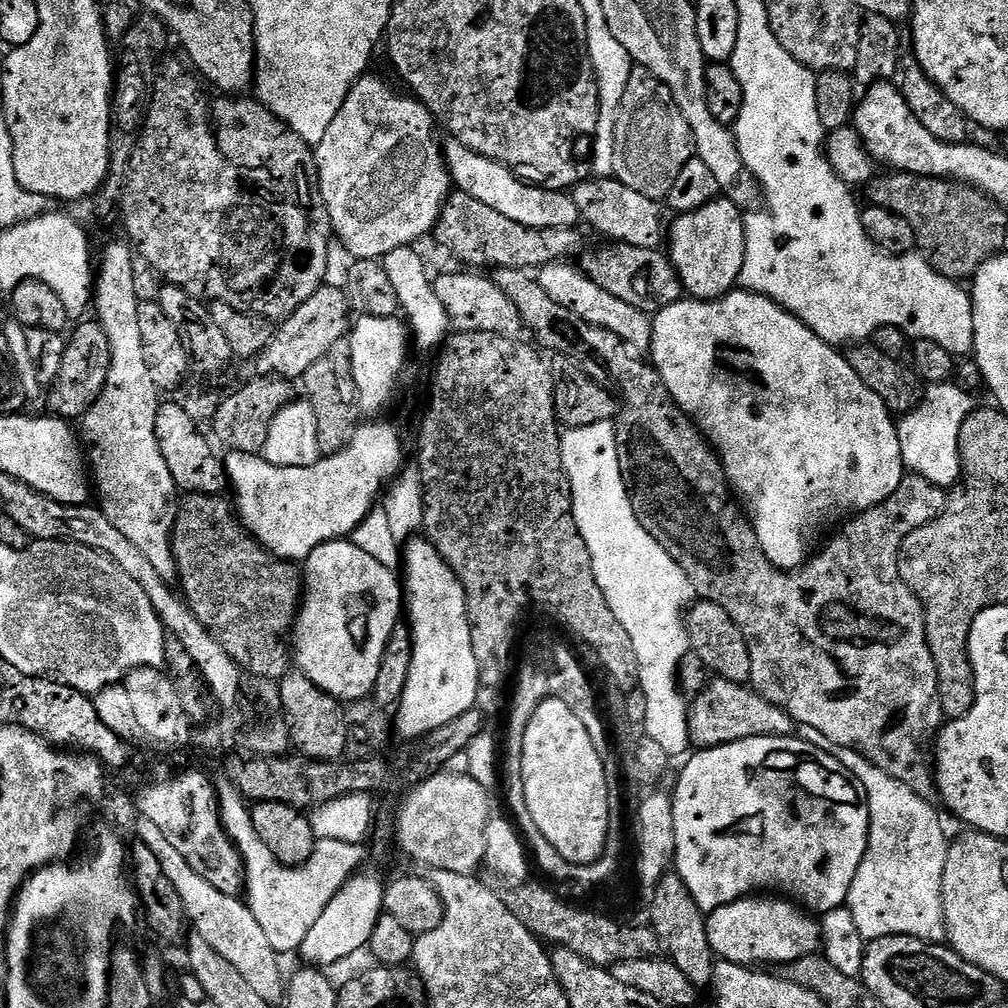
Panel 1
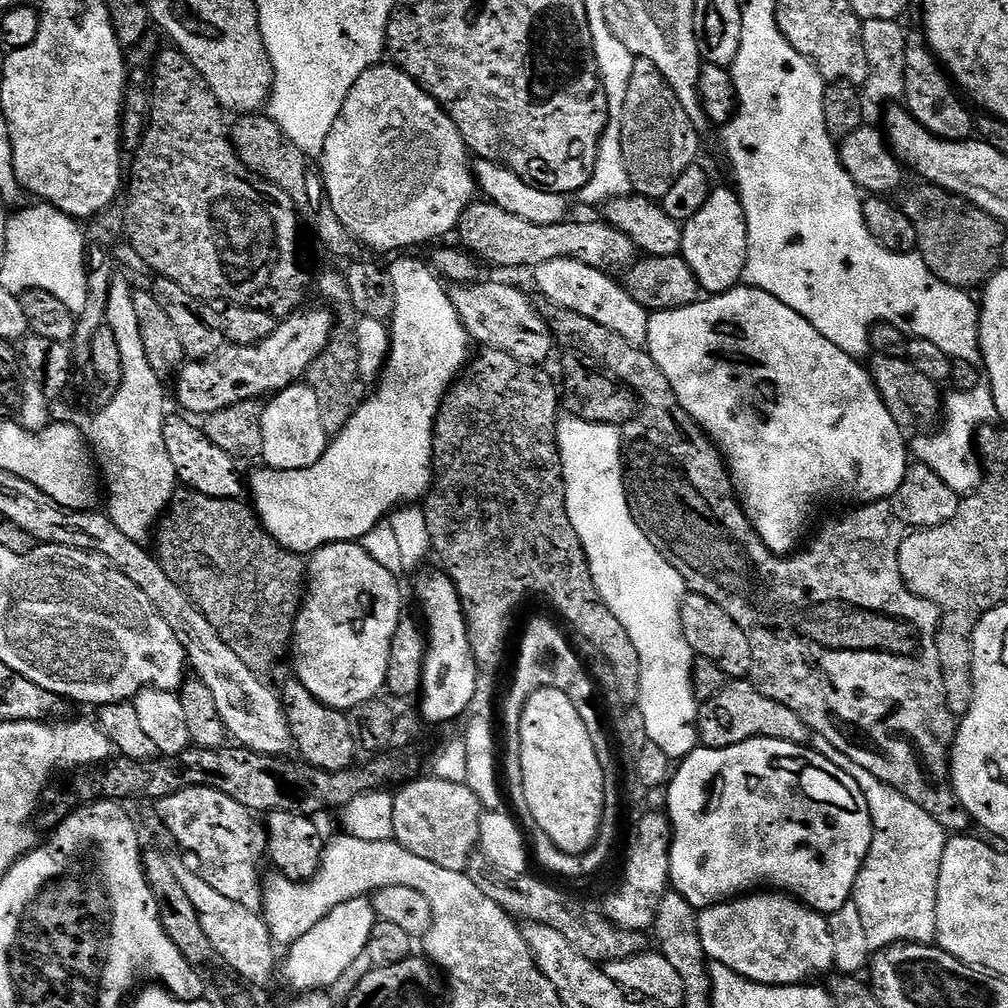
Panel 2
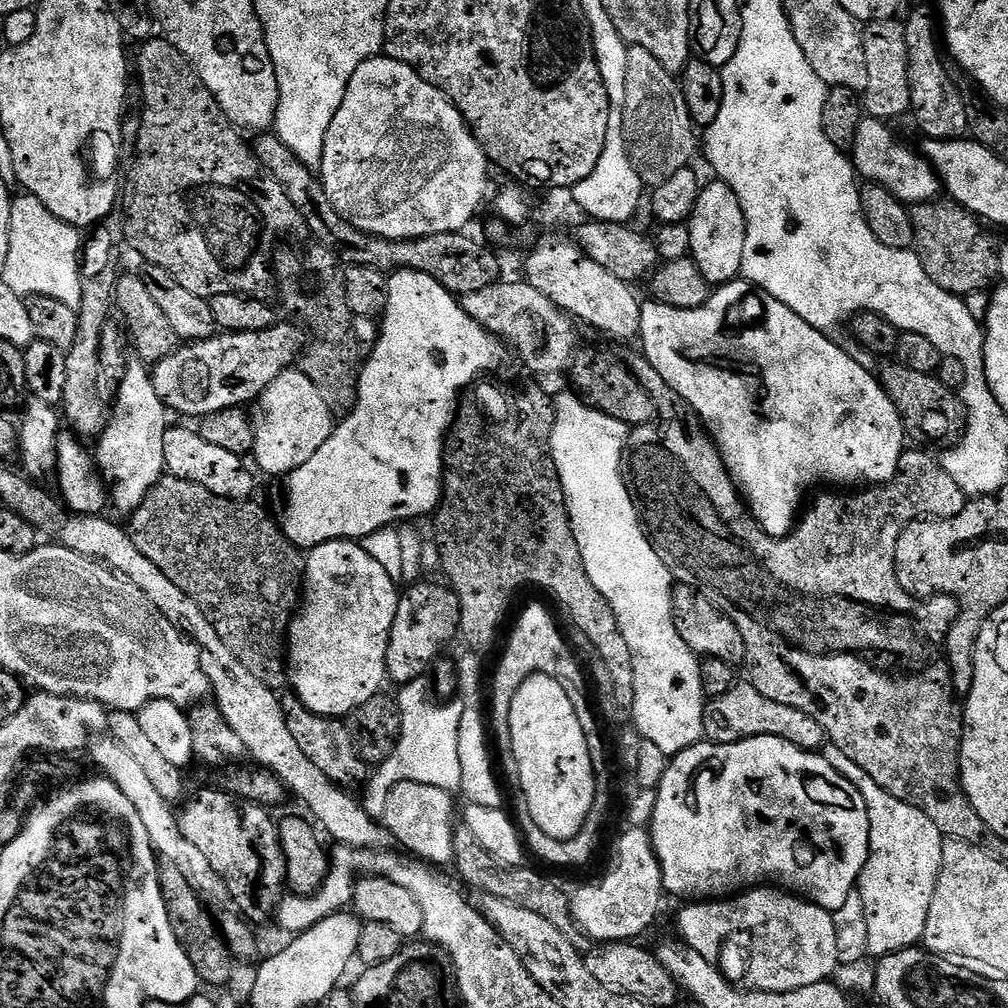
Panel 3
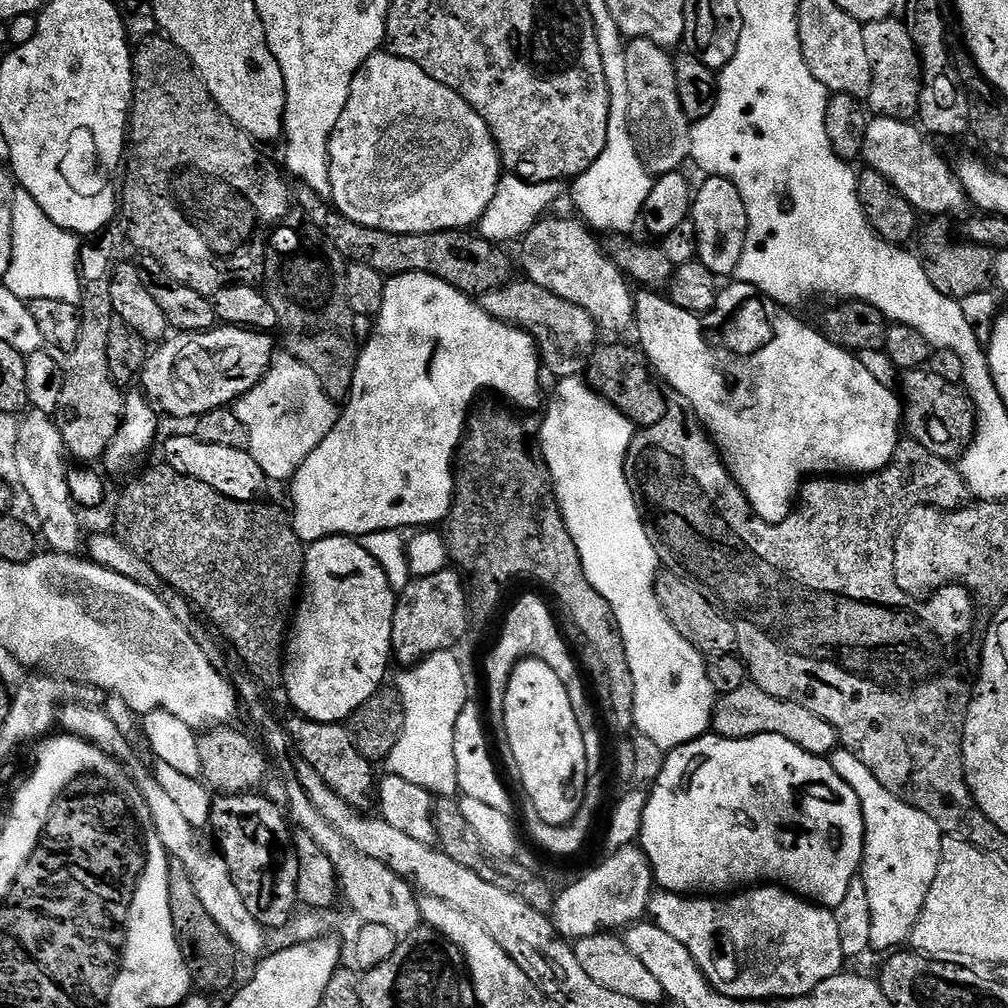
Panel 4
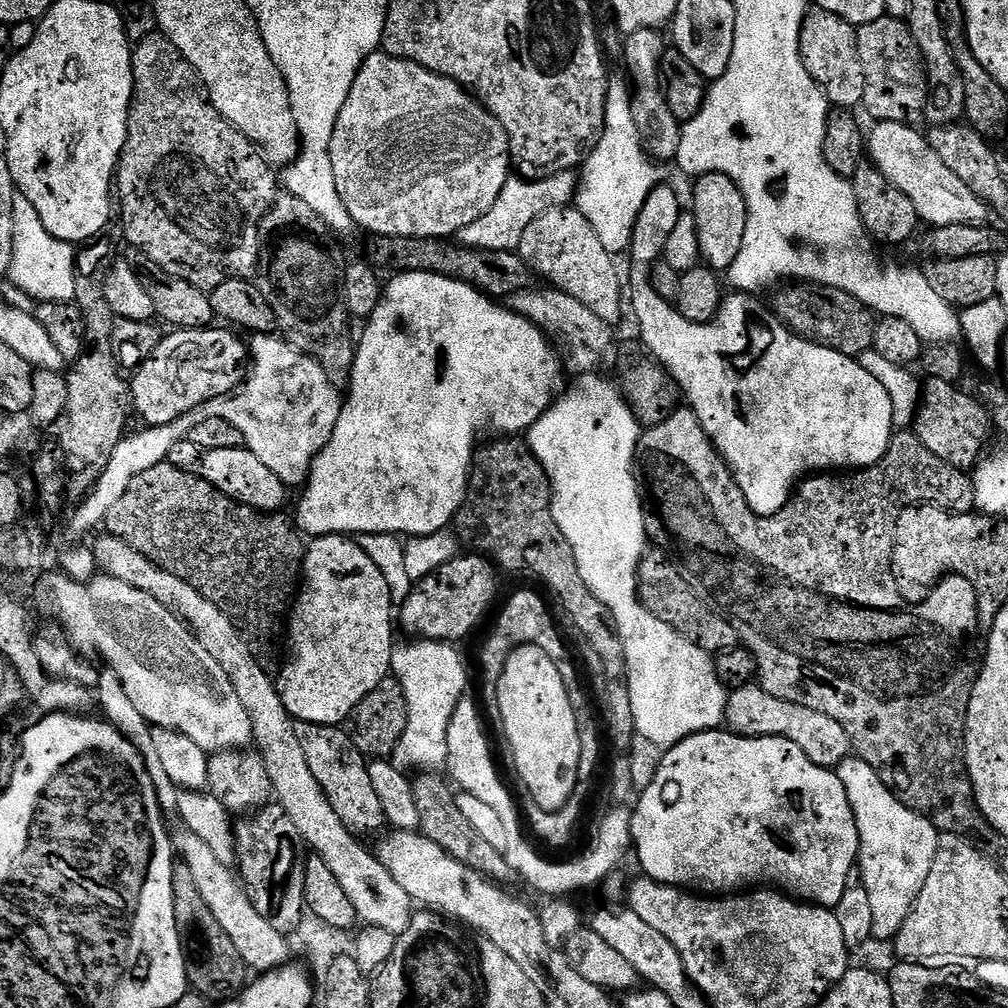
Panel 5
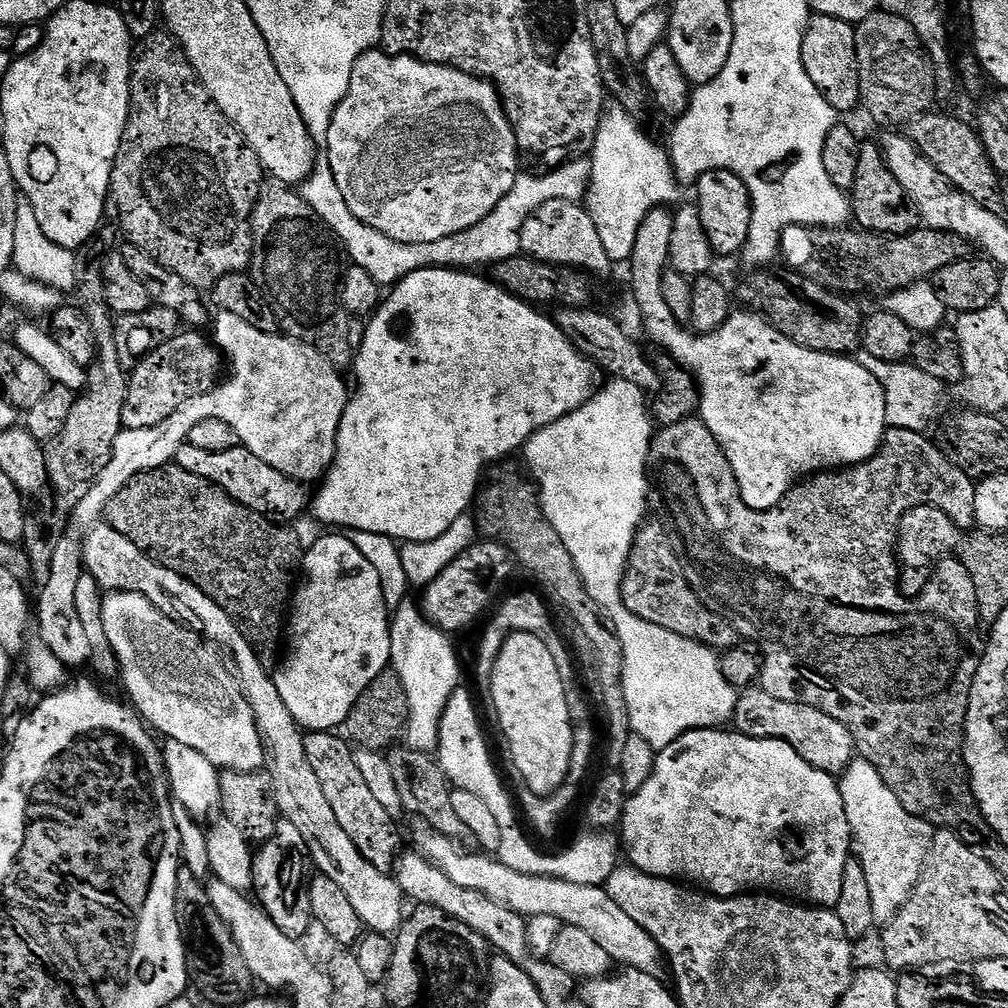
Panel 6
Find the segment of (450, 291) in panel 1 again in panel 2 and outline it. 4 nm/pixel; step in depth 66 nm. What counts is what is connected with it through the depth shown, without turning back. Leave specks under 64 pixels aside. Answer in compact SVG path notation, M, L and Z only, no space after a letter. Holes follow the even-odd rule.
M484 283L457 284L450 292L454 310L458 310L458 318L469 337L484 348L502 350L523 364L547 365L552 347L555 349L558 341L544 320L541 309L535 308L531 298L512 284Z

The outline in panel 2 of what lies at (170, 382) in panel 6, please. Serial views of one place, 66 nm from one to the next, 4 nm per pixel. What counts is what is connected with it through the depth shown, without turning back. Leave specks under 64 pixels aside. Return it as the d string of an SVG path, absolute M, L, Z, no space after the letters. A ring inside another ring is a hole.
M307 308L283 317L274 334L270 334L270 338L262 338L262 342L228 344L207 360L185 363L179 369L180 381L176 384L176 396L185 408L183 411L203 418L226 406L247 400L259 401L260 396L268 398L291 384L301 383L307 377L308 368L319 358L322 350L326 350L334 335L332 316L327 312L329 309Z

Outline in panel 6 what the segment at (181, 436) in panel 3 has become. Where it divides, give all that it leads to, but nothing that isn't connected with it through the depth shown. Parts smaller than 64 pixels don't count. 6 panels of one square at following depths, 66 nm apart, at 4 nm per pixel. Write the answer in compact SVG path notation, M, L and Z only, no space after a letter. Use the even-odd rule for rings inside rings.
M186 443L178 450L174 463L182 470L190 470L190 474L198 474L198 478L206 478L206 482L217 484L242 506L269 518L292 522L288 520L298 519L303 514L304 507L307 504L309 507L310 504L309 493L308 496L304 493L307 492L305 485L286 478L281 472L274 470L274 466L266 466L262 458L254 458L254 454L250 454L250 450L243 446L215 452Z

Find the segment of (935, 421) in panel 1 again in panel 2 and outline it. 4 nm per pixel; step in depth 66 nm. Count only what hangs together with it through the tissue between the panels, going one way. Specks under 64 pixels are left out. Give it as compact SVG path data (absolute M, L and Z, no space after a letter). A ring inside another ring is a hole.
M983 390L953 391L951 395L949 400L947 397L943 401L942 423L939 427L927 434L917 435L920 437L913 444L911 441L910 448L915 459L930 470L934 470L934 474L938 474L938 478L942 478L942 482L946 482L946 486L950 486L950 490L967 494L973 492L982 479L982 460L976 447L976 433L985 427L986 420L980 413L980 408L994 409L994 398L991 391L988 390L984 390L984 392Z

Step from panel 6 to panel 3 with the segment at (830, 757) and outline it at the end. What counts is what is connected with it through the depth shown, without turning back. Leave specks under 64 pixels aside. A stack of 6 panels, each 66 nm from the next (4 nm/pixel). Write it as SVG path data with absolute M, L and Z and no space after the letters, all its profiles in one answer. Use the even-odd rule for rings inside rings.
M738 682L726 694L713 696L705 703L703 735L714 744L737 744L755 736L773 736L807 752L823 749L826 743L824 728L814 718L794 706L770 702L766 694L758 694L756 687L747 682Z

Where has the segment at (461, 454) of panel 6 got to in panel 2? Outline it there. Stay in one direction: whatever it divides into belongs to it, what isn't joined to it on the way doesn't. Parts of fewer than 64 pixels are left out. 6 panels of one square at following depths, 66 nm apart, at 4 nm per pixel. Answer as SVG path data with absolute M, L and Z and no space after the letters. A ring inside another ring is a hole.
M404 254L396 258L401 258L401 260L394 261L392 268L390 267L390 275L394 282L394 302L396 303L394 314L390 321L392 345L388 352L388 363L385 364L383 372L378 377L378 383L375 385L375 387L377 386L376 393L373 396L371 393L364 403L360 405L360 409L352 415L350 422L346 422L344 429L331 437L328 449L322 454L322 458L318 458L318 462L314 462L314 466L303 468L302 470L278 470L277 468L260 466L260 469L253 474L252 480L250 476L250 496L252 492L250 500L256 509L257 516L263 522L265 530L282 547L288 548L292 552L311 554L317 552L320 548L326 547L328 544L358 542L366 534L370 534L370 530L374 530L374 526L381 524L385 518L391 517L397 508L412 506L417 502L423 501L424 497L428 494L429 488L432 487L432 431L436 425L436 415L440 409L440 404L444 401L445 394L448 393L449 388L451 388L452 384L469 363L468 344L470 345L470 337L458 318L458 310L454 310L449 289L445 287L440 277L432 271L425 261L423 264L422 261L411 260L408 256L411 255Z

